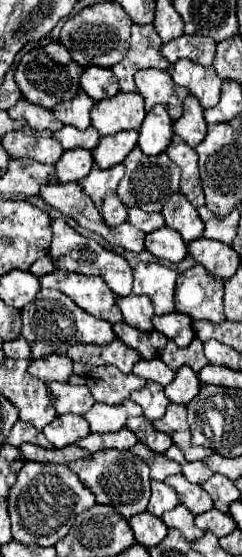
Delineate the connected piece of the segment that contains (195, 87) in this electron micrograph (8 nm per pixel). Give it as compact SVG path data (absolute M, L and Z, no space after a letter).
M181 60L171 68L171 76L175 84L187 88L203 108L213 108L219 102L219 92L223 80L217 76L215 68L203 68L195 62Z

